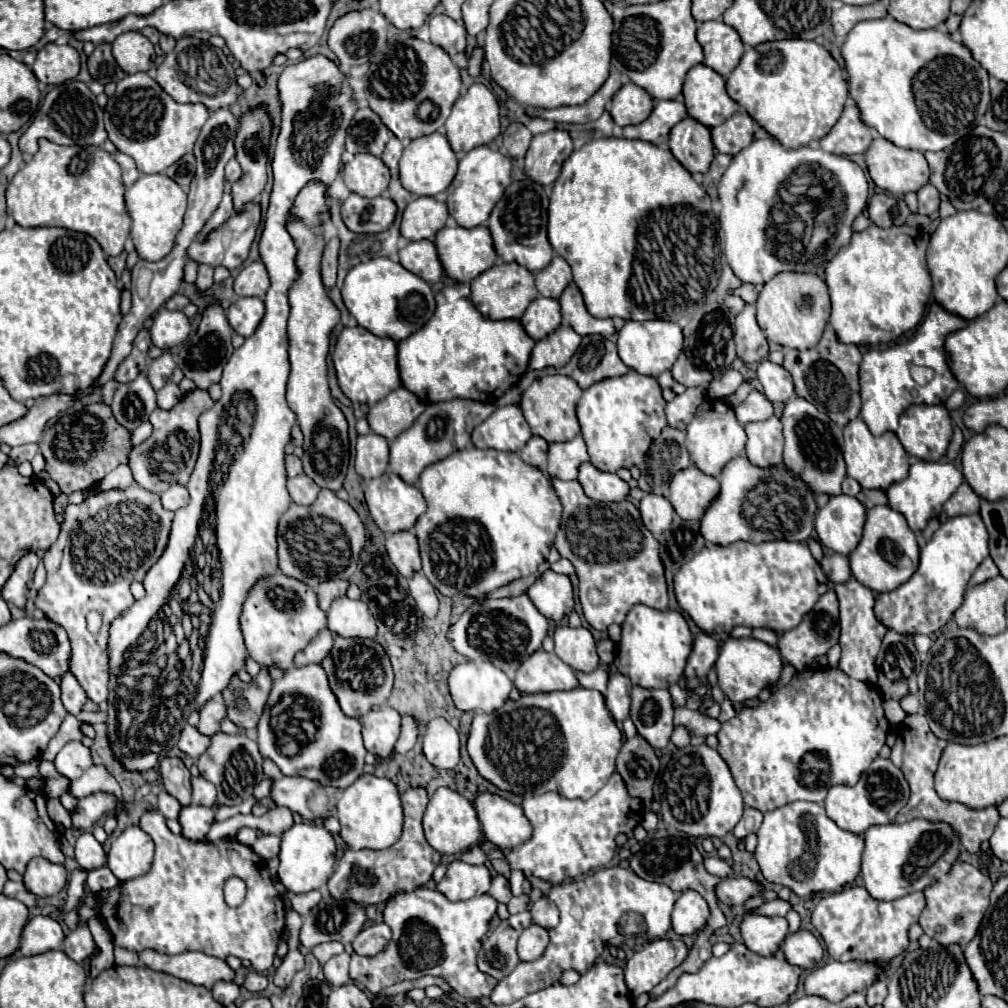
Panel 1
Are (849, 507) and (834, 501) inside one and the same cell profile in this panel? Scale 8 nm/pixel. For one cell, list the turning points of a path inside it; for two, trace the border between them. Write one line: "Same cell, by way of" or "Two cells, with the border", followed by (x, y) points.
Same cell, by way of (842, 501)

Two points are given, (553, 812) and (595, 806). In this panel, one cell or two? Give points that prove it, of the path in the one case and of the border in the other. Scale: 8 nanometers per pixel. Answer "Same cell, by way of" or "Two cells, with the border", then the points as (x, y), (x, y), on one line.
Same cell, by way of (555, 808), (579, 806)

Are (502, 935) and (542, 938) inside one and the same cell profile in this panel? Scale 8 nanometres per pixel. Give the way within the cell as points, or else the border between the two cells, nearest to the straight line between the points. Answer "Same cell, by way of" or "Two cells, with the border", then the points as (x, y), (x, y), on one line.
Two cells, with the border (520, 962), (517, 954), (518, 939), (521, 937), (521, 934), (532, 923)

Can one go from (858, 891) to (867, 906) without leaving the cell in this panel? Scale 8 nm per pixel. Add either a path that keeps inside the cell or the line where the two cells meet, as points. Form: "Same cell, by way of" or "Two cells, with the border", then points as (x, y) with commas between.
Same cell, by way of (865, 906)

